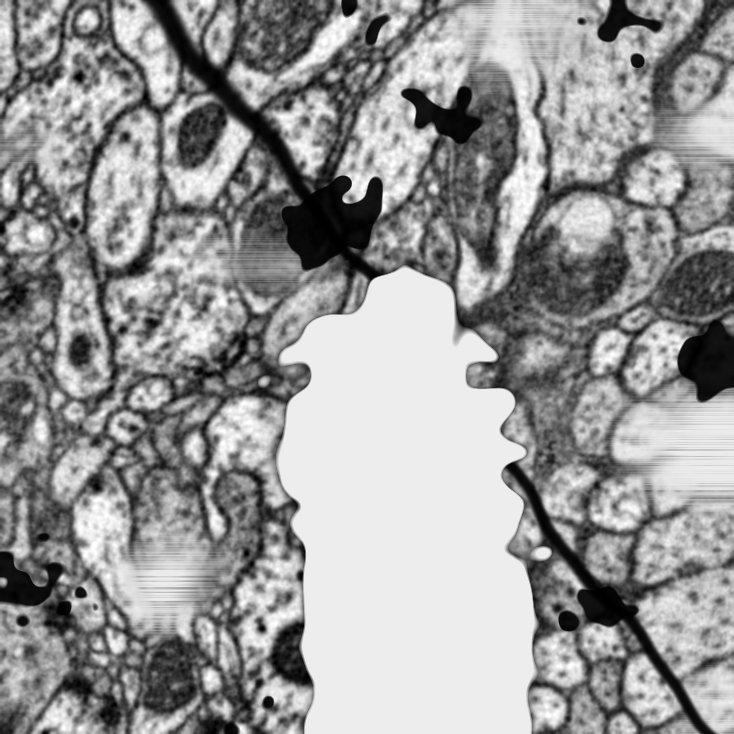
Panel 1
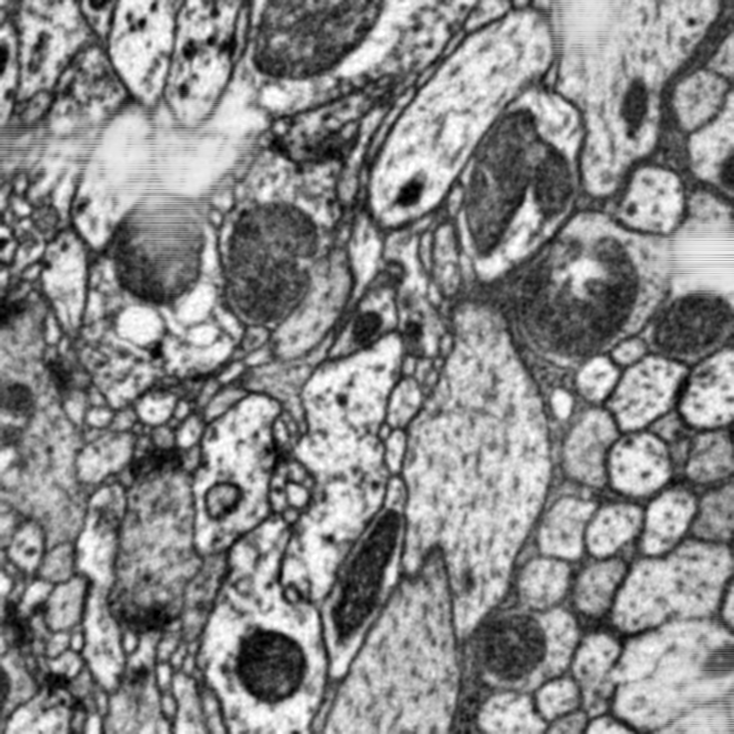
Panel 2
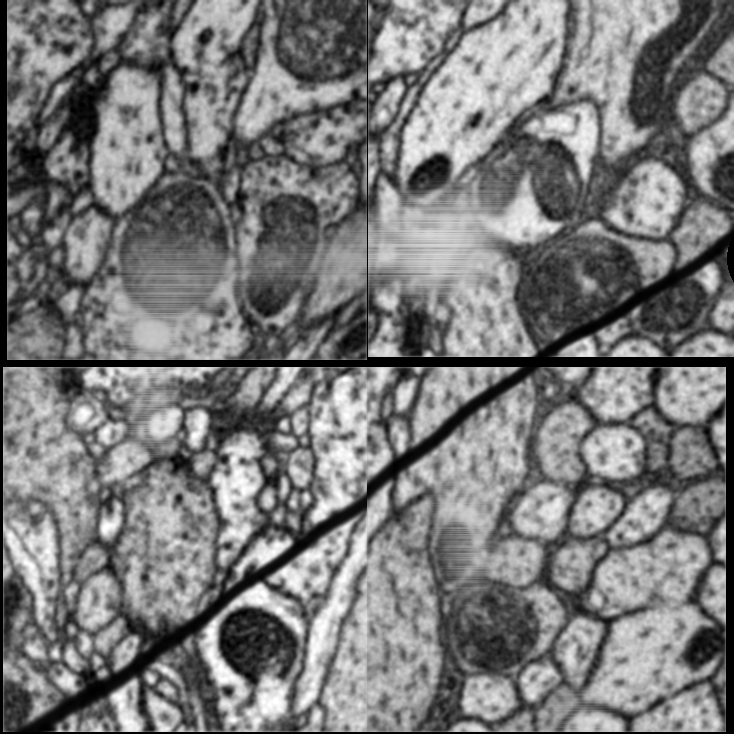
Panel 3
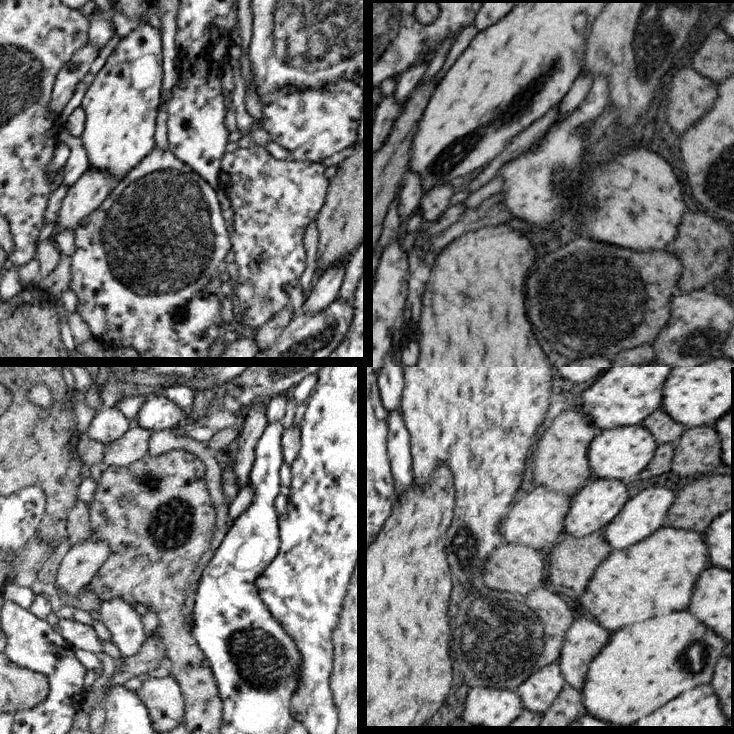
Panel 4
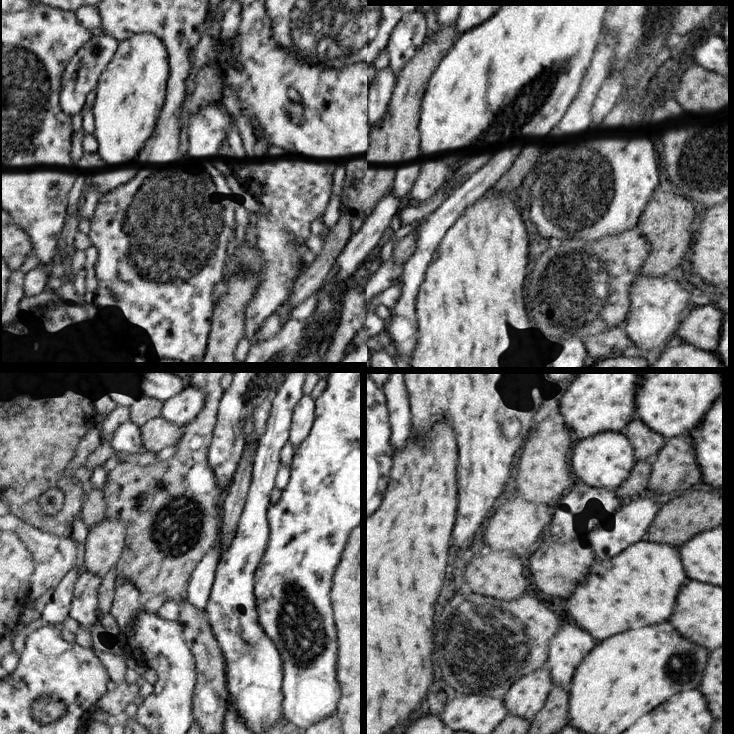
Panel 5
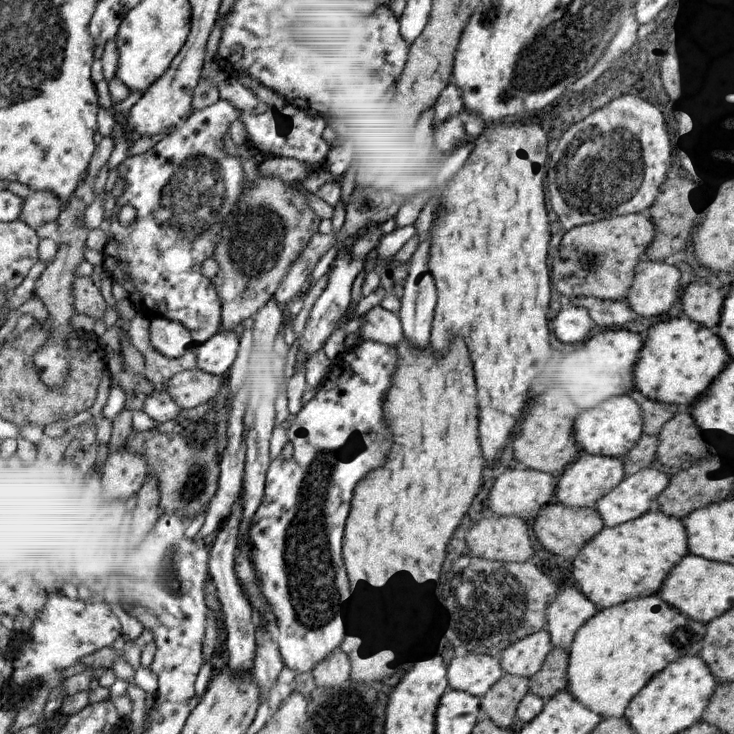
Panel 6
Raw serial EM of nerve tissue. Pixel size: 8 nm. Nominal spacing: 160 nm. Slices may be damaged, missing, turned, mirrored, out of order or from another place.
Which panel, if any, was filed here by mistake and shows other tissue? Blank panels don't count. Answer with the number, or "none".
none

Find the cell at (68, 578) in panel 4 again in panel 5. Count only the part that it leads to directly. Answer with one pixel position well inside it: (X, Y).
(104, 544)

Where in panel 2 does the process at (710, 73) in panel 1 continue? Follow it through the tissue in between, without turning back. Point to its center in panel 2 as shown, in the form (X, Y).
(697, 97)

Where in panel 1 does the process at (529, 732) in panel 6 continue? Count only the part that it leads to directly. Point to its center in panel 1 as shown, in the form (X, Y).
(654, 687)

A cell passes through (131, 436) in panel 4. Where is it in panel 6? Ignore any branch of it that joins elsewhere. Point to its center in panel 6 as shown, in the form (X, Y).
(191, 389)

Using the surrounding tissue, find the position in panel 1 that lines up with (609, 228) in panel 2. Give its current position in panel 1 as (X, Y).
(598, 202)

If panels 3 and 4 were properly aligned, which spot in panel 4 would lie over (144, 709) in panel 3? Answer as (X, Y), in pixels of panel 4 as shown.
(135, 721)

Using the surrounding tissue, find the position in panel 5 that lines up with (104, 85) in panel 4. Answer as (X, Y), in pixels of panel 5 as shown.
(105, 97)

